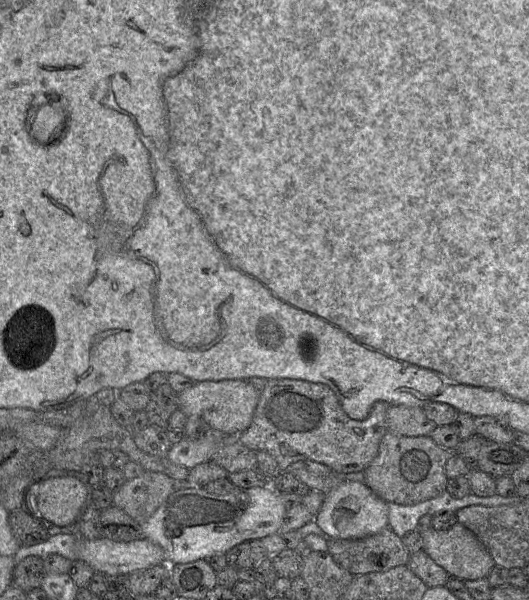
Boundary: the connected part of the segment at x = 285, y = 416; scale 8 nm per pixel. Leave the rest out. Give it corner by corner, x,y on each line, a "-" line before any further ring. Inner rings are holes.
268,379
260,392
250,426
238,435
238,440
253,451
266,451
271,454
281,470
293,463
315,461
323,463
339,474
363,472
379,451
381,440
388,432
386,426
387,410
391,405
377,401
364,420
351,419
343,410
334,391
327,385
297,379

